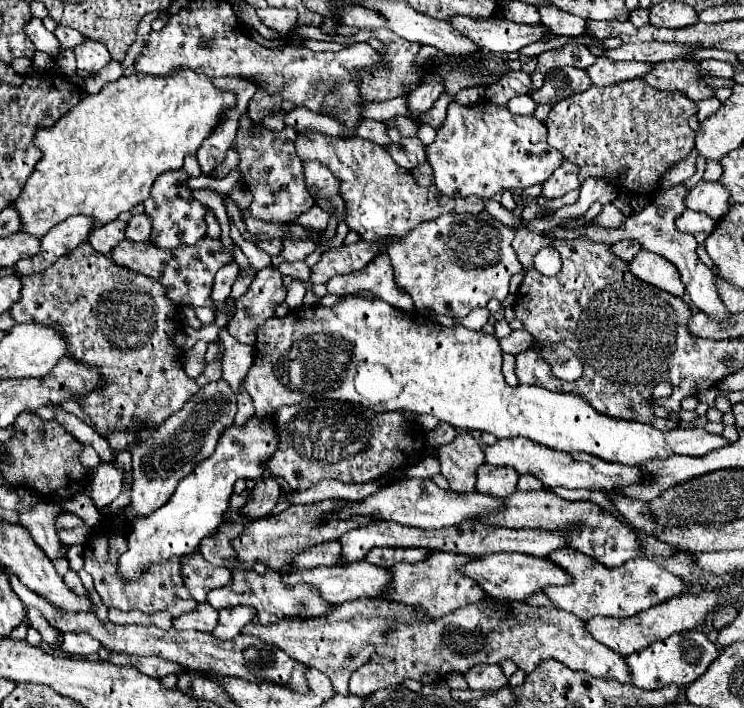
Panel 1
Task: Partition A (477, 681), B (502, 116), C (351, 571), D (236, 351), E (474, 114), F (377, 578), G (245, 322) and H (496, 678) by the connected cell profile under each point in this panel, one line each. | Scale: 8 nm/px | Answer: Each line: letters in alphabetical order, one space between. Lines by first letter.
A H
B E
C F
D
G

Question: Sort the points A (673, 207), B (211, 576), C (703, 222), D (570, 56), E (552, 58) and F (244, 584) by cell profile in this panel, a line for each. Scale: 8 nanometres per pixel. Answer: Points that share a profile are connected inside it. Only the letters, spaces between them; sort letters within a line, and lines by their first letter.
A
B
C
D E
F

